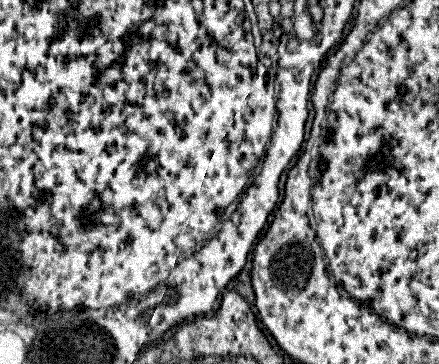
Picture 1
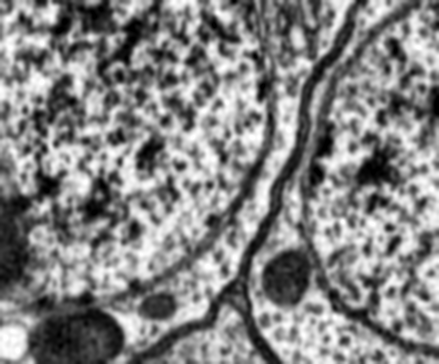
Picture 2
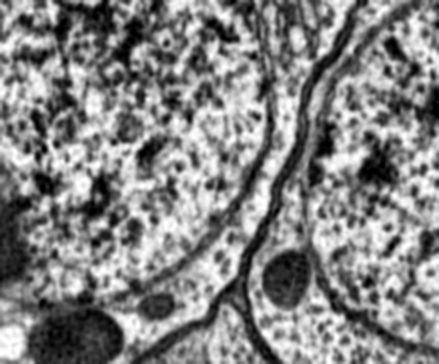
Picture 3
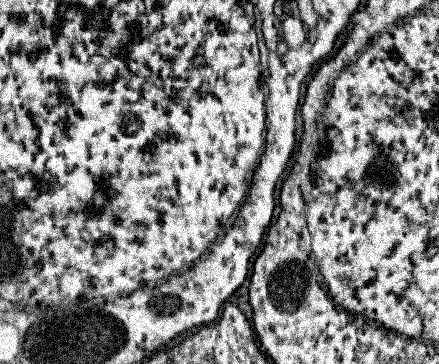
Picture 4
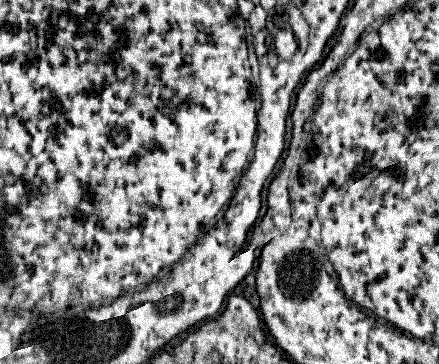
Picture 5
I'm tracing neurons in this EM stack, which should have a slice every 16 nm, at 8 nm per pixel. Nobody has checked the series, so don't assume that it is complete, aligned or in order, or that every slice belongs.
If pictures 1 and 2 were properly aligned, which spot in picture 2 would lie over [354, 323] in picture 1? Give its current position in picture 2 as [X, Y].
[348, 333]

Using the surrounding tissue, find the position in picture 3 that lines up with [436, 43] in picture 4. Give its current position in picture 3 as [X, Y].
[434, 34]

